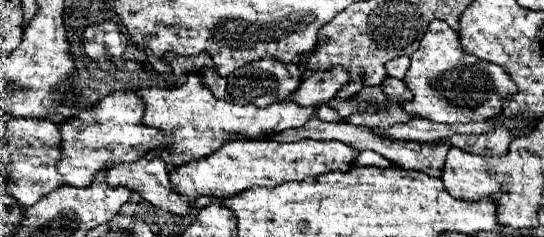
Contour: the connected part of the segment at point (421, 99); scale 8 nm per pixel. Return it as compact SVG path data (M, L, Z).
M433 20L419 44L419 48L411 54L411 66L403 78L407 84L409 92L413 94L411 100L403 102L403 110L409 116L421 116L433 122L443 122L443 124L453 124L453 122L479 122L479 120L489 120L501 112L501 100L505 96L513 96L513 80L497 68L497 64L489 64L485 60L479 60L475 56L467 56L459 44L459 36L455 30L445 24L445 20Z

